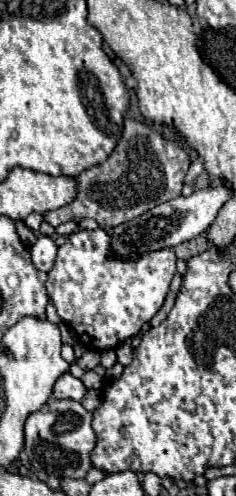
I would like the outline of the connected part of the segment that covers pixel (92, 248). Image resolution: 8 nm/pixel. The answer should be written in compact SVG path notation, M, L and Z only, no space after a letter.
M77 230L59 246L55 266L49 270L47 292L57 306L59 318L75 332L89 350L111 350L133 338L165 302L171 278L175 276L175 254L171 248L141 254L137 260L111 256L111 236L97 230Z

